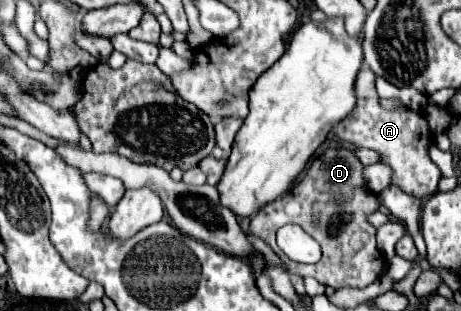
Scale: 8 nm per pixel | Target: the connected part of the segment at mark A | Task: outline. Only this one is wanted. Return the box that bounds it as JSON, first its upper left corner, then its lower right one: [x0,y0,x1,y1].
[334,68,442,198]

